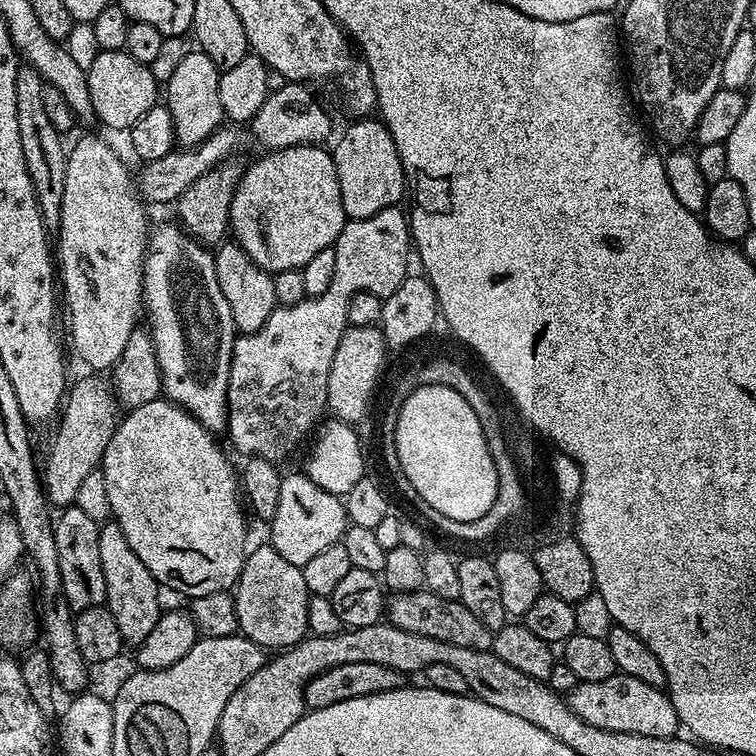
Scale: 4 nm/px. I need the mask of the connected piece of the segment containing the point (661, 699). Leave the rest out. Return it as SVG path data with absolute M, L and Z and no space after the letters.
M617 674L610 678L602 678L602 682L578 682L574 690L566 693L568 705L590 726L598 726L598 730L614 730L622 734L650 734L650 738L670 738L681 731L682 725L674 710L674 702L664 688L650 686L650 682L642 682L639 678L630 678Z

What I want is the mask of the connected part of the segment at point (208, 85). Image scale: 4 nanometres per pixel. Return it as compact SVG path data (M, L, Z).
M189 50L186 58L178 62L174 74L166 82L168 100L166 106L172 115L176 144L194 148L206 138L213 136L217 128L225 123L226 117L222 110L222 98L218 98L218 82L221 69L202 51Z

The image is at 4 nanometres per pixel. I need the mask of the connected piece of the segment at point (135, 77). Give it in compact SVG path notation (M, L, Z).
M123 50L118 52L101 52L94 62L87 65L88 89L95 119L100 119L108 128L124 128L131 130L134 122L146 114L146 110L158 103L156 88L158 82L154 78L151 67L142 62L134 62L130 54Z

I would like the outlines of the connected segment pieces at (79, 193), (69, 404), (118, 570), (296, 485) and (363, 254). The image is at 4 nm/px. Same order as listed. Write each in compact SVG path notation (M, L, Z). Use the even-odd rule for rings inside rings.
M84 136L76 145L71 145L66 162L66 182L62 190L62 210L60 211L60 248L58 244L58 272L62 277L62 296L68 299L68 320L72 323L72 344L76 347L76 352L80 355L80 360L84 364L89 364L92 370L108 370L118 362L122 350L126 350L126 342L134 338L132 332L136 328L136 319L142 316L142 297L144 295L144 254L148 250L148 237L150 235L150 223L148 216L144 213L145 205L142 197L134 183L134 176L128 173L126 165L120 161L120 156L104 140L99 140L96 136Z
M88 375L92 376L82 377L73 388L71 385L67 389L55 425L56 437L52 440L52 450L48 454L48 462L42 466L42 488L52 506L75 505L78 486L82 486L86 474L101 467L106 446L110 446L110 438L114 438L116 425L122 419L122 408L111 383L105 377L104 380L100 377L103 375Z
M114 522L100 524L98 558L102 561L102 578L106 578L106 607L110 614L114 614L114 622L118 622L118 630L122 630L125 645L141 644L150 634L150 630L154 630L160 617L161 585L157 584L154 574L146 570L142 558L138 558L138 554L130 550L126 534L122 534L122 530Z
M303 471L287 473L278 494L278 510L274 510L274 518L270 521L270 543L282 558L286 558L286 562L294 562L294 566L303 568L310 558L326 550L326 546L341 543L349 523L348 511L341 497L322 490L322 486Z
M400 206L381 208L372 217L362 218L361 220L349 219L347 223L345 223L344 229L340 232L340 236L336 240L336 243L334 245L336 249L336 261L334 262L334 278L330 278L330 286L326 286L326 290L322 293L322 295L309 296L305 299L299 300L297 304L279 305L270 314L270 318L266 318L266 324L262 326L260 330L258 330L257 332L245 332L243 334L237 335L236 341L234 342L234 350L232 351L232 361L230 362L230 382L228 383L228 427L226 429L226 436L229 436L229 438L232 439L232 444L234 447L237 448L238 451L241 452L242 454L241 457L247 458L250 456L257 456L258 458L266 458L267 460L273 462L281 462L280 460L286 459L287 456L290 455L291 452L294 451L295 448L299 446L300 439L302 439L303 436L306 435L308 431L310 431L309 433L311 433L313 429L315 429L317 425L321 423L320 415L322 414L325 415L326 405L328 403L328 379L330 378L330 366L332 365L332 359L334 358L334 350L338 350L338 342L342 342L342 334L344 333L345 328L349 327L350 324L350 319L348 320L348 307L351 306L352 299L354 299L355 296L359 294L359 292L369 292L369 294L372 296L380 296L379 298L386 298L390 294L394 294L394 290L398 290L398 286L401 284L401 282L404 281L404 277L409 275L410 268L408 268L408 252L410 256L410 249L413 247L413 242L412 242L412 237L410 235L409 217L406 215L405 209L403 212L401 208L402 207Z

